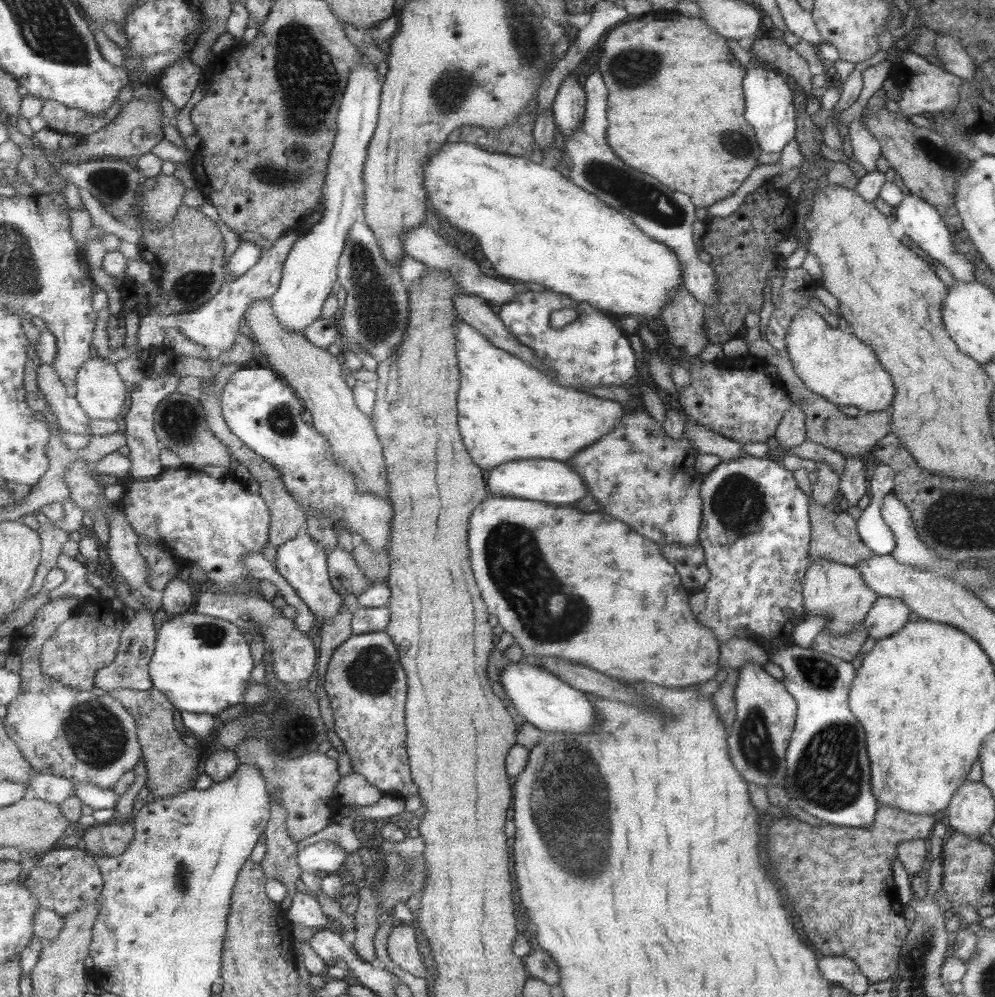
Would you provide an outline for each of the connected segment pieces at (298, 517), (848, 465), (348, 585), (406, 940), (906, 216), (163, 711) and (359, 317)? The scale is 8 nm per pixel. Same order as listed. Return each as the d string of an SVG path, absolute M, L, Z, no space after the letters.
M229 364L229 366L222 366L216 375L216 382L213 386L209 386L206 390L201 389L200 399L205 405L207 420L214 435L220 438L229 448L234 455L236 463L240 463L245 466L251 476L255 477L259 484L260 495L265 499L265 503L269 504L269 511L272 512L272 529L269 531L269 541L279 548L286 542L293 540L297 537L297 532L301 528L301 524L307 520L304 510L300 507L300 503L297 499L290 495L290 492L286 489L286 484L282 479L282 474L276 469L276 466L265 460L264 456L257 454L248 444L245 444L233 431L228 422L225 420L223 409L221 408L220 396L225 388L225 385L230 381L233 374L242 370L244 366L239 364Z
M850 456L845 458L845 470L843 475L839 477L839 493L845 498L848 506L863 505L867 486L865 484L865 476L861 469L862 462L860 458Z
M338 546L328 555L328 570L333 586L342 594L361 596L370 585L367 573L358 565L353 553Z
M395 922L388 937L388 956L402 970L427 978L427 968L417 944L417 932L411 925Z
M908 193L904 195L892 213L895 215L895 220L903 226L903 234L908 236L923 252L926 252L929 258L931 257L945 266L955 281L961 283L975 281L974 266L969 263L969 260L965 259L965 256L953 256L952 236L949 234L948 228L936 207L925 202L925 199L920 196Z
M119 688L119 690L109 691L108 695L113 696L125 710L129 711L133 717L137 720L137 731L140 732L141 747L144 749L145 767L147 767L147 780L146 788L149 790L149 798L151 799L163 799L166 797L174 797L175 795L183 794L188 790L195 791L195 782L199 778L199 759L202 756L199 749L189 748L175 722L173 722L173 714L177 710L176 707L167 700L167 697L156 689L151 690L127 690L127 688Z
M364 220L355 223L338 268L338 284L347 293L341 344L344 347L357 344L378 363L393 356L397 347L404 342L409 328L410 292L400 272L395 269L381 250L375 232Z

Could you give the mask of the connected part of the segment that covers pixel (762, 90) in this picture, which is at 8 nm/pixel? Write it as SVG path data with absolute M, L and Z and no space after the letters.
M752 63L742 80L744 93L744 118L756 131L756 141L765 152L779 152L795 134L792 89L786 76L774 69Z

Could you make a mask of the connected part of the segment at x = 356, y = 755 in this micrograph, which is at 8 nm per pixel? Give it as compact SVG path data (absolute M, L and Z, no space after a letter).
M386 630L378 633L351 635L345 642L335 649L331 656L331 661L329 662L327 673L325 674L325 690L328 698L330 699L332 711L334 712L335 724L333 730L342 740L342 743L346 748L346 752L354 765L354 771L365 776L367 780L369 780L369 783L379 788L379 790L382 790L387 797L404 799L405 796L411 796L411 794L419 795L420 787L417 786L417 783L413 778L412 766L408 754L408 728L406 724L409 694L408 673L401 664L400 651L398 650L394 640L391 638L391 635Z

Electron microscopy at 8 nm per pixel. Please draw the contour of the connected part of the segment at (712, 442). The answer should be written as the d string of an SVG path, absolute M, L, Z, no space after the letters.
M685 417L683 435L691 440L699 454L713 455L718 461L733 460L746 455L746 452L742 449L742 443L733 442L726 436L717 434L708 426L699 424L688 417Z

